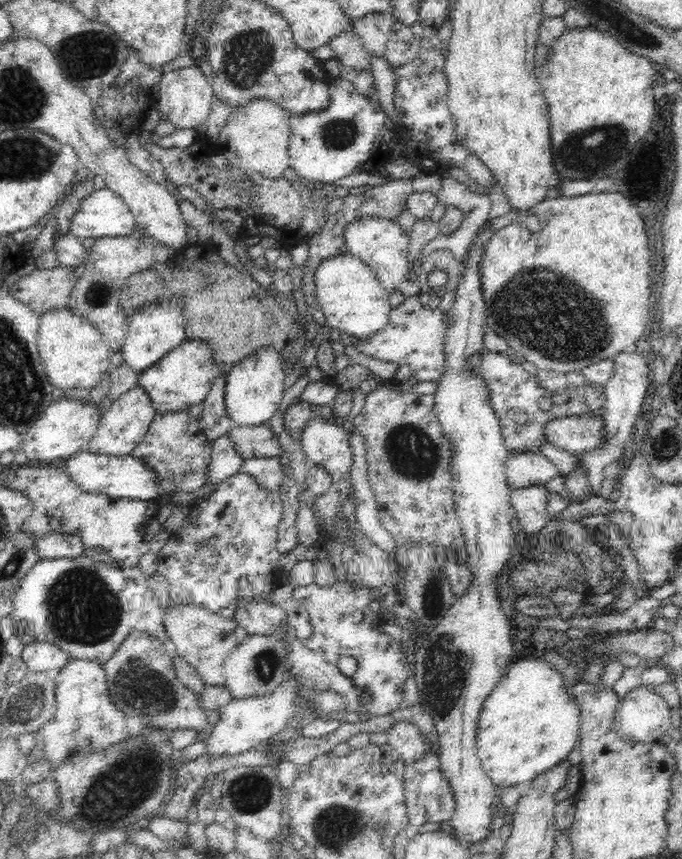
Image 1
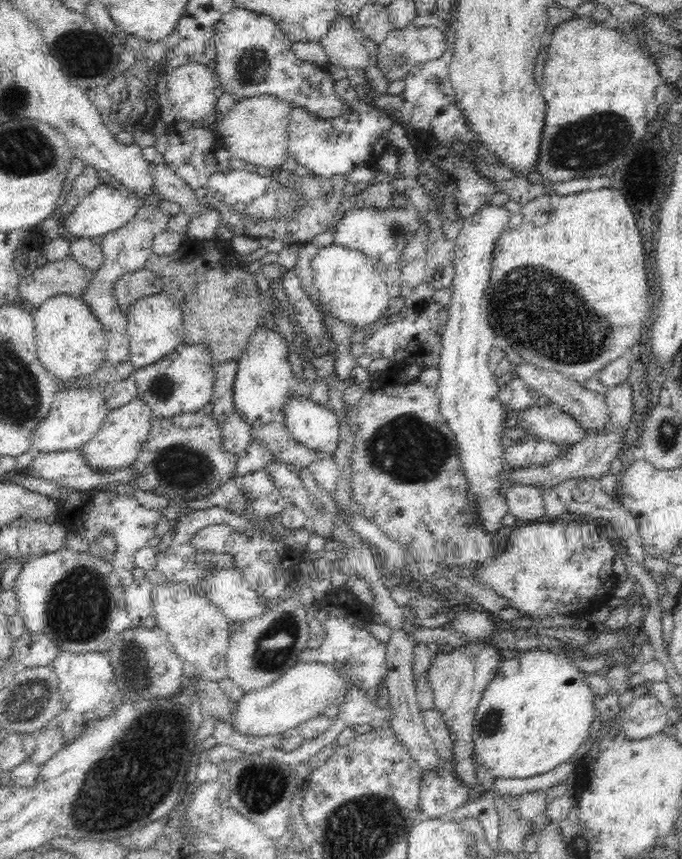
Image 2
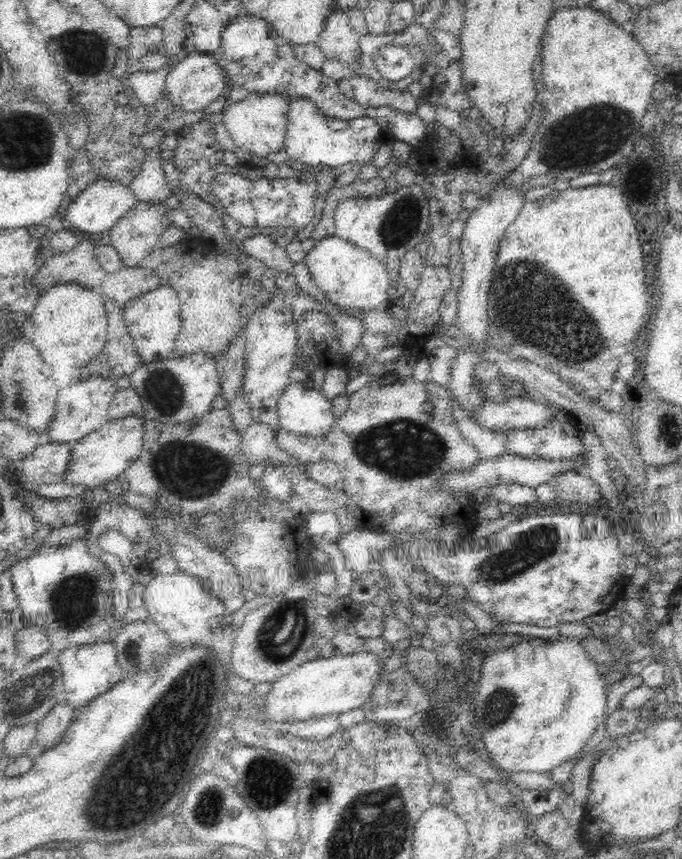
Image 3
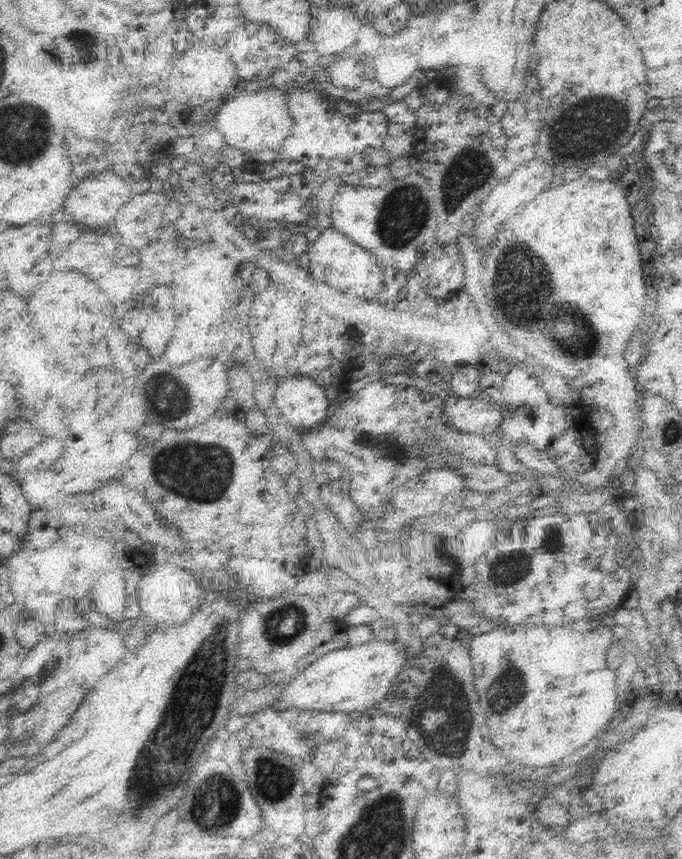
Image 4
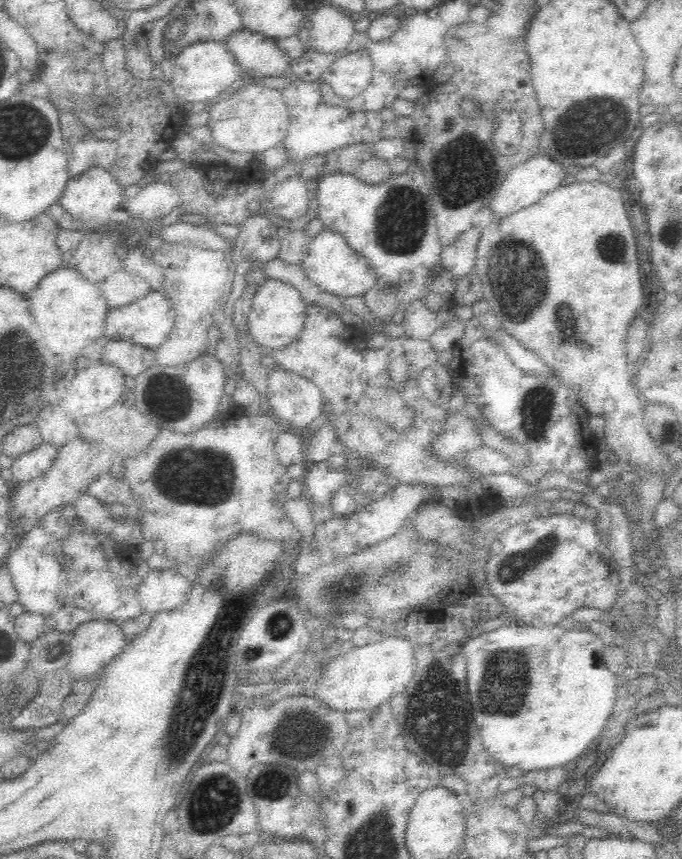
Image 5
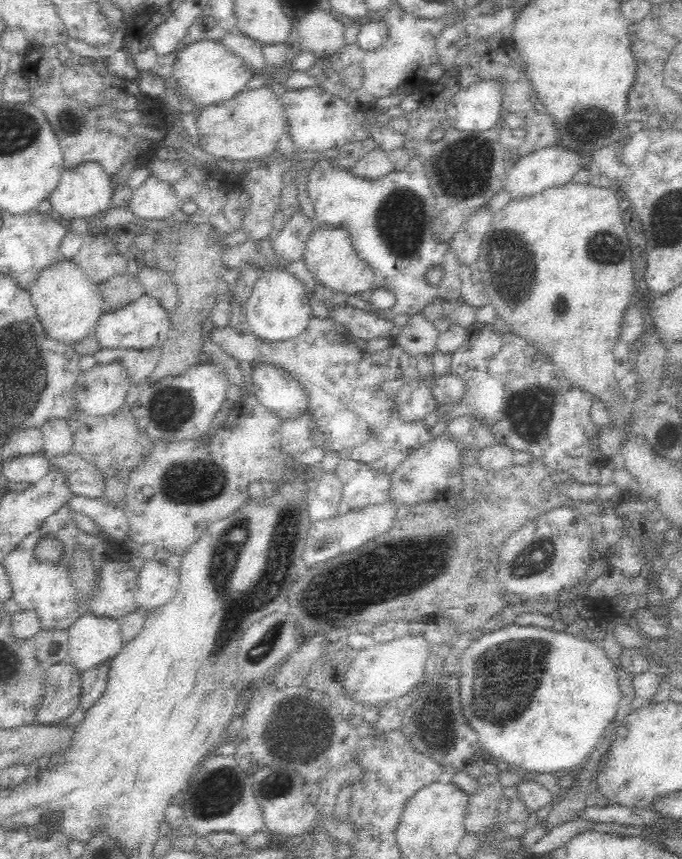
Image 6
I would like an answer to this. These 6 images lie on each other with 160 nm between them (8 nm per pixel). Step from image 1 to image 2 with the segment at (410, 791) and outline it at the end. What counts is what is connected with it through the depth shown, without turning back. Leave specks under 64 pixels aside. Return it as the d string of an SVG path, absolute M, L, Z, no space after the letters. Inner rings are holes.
M444 768L423 772L420 802L418 802L422 818L449 816L469 799L468 787Z

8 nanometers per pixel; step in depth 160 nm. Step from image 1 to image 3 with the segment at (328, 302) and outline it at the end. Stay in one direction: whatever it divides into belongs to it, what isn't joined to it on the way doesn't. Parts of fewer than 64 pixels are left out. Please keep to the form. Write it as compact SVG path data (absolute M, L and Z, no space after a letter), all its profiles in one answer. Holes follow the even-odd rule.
M332 235L319 240L307 252L305 263L310 276L320 291L343 312L372 311L383 308L390 301L390 284L387 268L370 252L352 241Z

